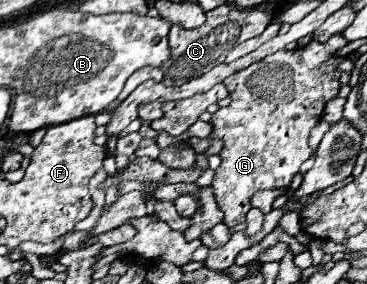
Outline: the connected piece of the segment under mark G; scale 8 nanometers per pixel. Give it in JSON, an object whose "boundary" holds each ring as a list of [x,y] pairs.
{"boundary":[[[336,34],[324,44],[312,40],[302,50],[278,50],[224,80],[226,88],[230,90],[232,102],[212,114],[214,130],[210,138],[220,138],[224,142],[224,150],[220,152],[222,164],[216,168],[212,190],[218,208],[224,212],[224,224],[228,224],[230,228],[246,220],[246,214],[250,210],[250,198],[256,190],[288,188],[292,178],[298,174],[302,162],[314,154],[314,150],[308,146],[310,130],[320,122],[326,102],[334,98],[340,90],[340,72],[336,70],[336,66],[344,58],[332,58],[332,54],[344,44],[346,40]]]}

